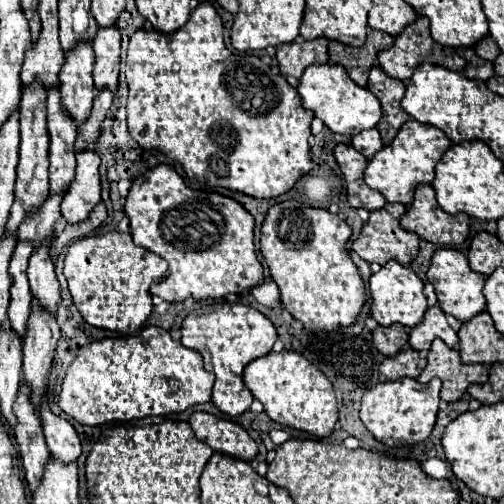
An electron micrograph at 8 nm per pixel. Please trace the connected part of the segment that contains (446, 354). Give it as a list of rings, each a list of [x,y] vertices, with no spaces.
[[[434,339],[428,351],[428,365],[420,373],[418,381],[428,383],[432,377],[442,379],[440,399],[458,401],[470,383],[486,383],[488,367],[486,365],[464,365],[456,349],[442,343],[442,339]]]

